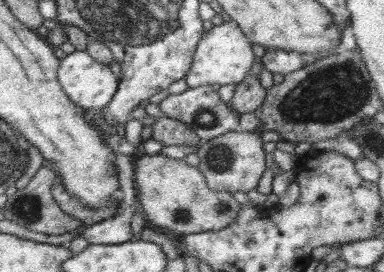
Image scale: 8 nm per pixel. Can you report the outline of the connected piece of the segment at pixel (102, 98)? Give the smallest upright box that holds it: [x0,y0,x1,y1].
[57,50,119,112]

